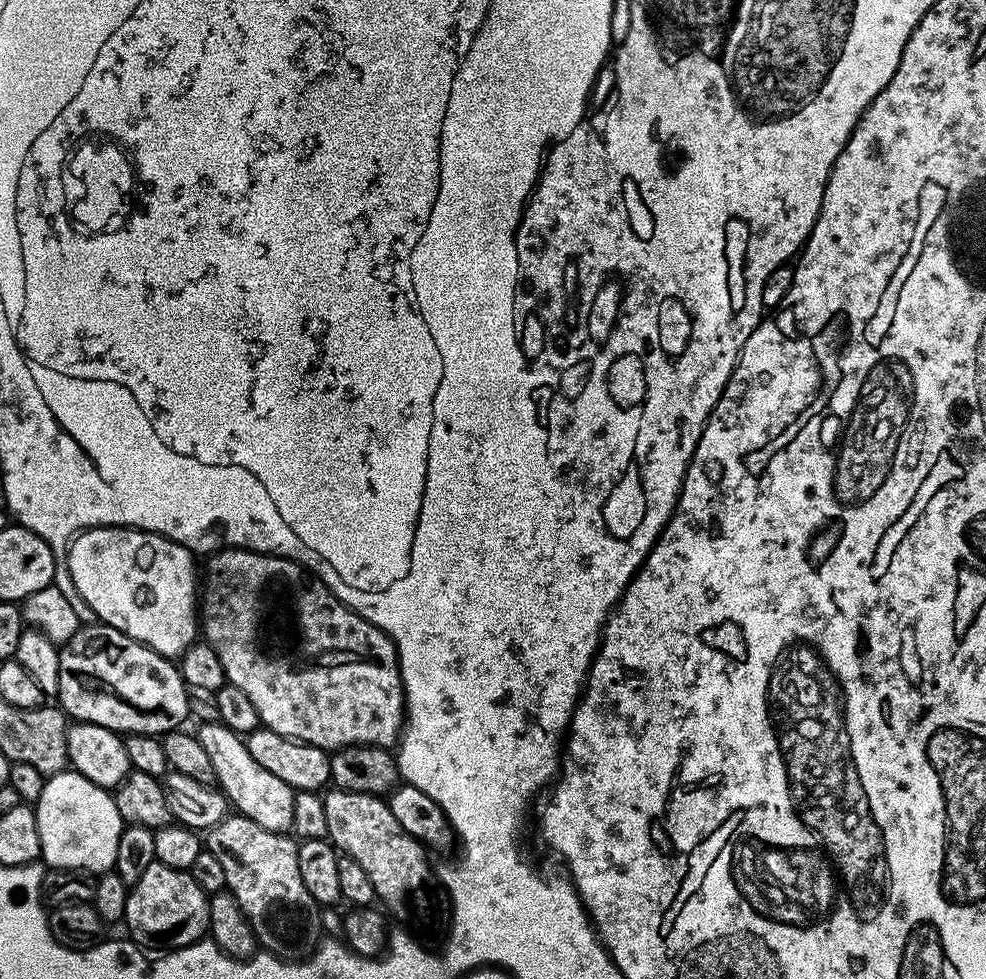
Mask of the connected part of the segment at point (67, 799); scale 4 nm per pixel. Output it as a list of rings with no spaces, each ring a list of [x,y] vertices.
[[[65,770],[56,776],[45,779],[42,798],[34,801],[40,835],[40,855],[49,869],[67,868],[85,874],[103,874],[113,871],[118,858],[118,838],[126,827],[124,819],[118,814],[113,793],[90,782],[80,772]]]

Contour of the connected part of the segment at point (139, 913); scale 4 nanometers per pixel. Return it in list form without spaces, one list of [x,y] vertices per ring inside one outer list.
[[[162,863],[152,864],[138,882],[131,885],[124,907],[123,927],[128,927],[127,935],[132,943],[139,944],[145,950],[171,950],[173,948],[185,948],[198,940],[205,939],[209,931],[210,910],[208,901],[210,896],[198,886],[198,882],[192,877],[191,871],[182,868],[171,868]]]

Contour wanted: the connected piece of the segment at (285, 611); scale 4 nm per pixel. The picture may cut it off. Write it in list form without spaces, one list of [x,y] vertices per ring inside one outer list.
[[[222,548],[219,552],[211,553],[207,557],[208,565],[203,565],[202,568],[202,591],[198,596],[198,624],[202,629],[203,639],[214,650],[214,654],[218,654],[218,662],[222,662],[222,670],[224,671],[224,679],[229,684],[238,686],[238,690],[244,691],[246,698],[250,698],[250,702],[254,702],[254,710],[258,710],[260,715],[260,723],[265,728],[274,730],[278,734],[288,736],[292,740],[300,740],[303,744],[309,744],[310,746],[318,746],[325,750],[337,750],[342,748],[348,748],[352,745],[376,745],[380,748],[391,749],[393,745],[399,741],[406,723],[406,713],[404,710],[404,689],[400,683],[400,662],[396,654],[396,645],[392,643],[392,640],[382,629],[376,628],[370,621],[362,619],[357,612],[352,611],[351,608],[347,608],[339,598],[334,595],[329,588],[326,587],[323,582],[316,576],[313,576],[307,568],[303,568],[300,564],[295,564],[293,560],[287,560],[284,556],[268,556],[264,552],[252,552],[249,548]]]

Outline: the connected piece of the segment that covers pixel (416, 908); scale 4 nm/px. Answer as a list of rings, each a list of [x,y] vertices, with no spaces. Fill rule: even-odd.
[[[333,787],[323,793],[326,806],[327,839],[337,853],[354,858],[366,870],[377,901],[393,912],[409,929],[428,928],[446,912],[446,896],[434,868],[428,865],[426,849],[419,840],[402,830],[387,799],[370,793],[354,793]]]

